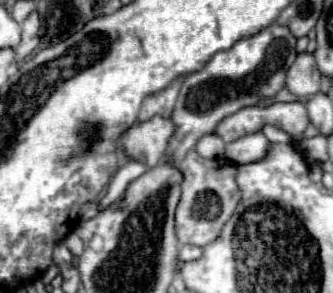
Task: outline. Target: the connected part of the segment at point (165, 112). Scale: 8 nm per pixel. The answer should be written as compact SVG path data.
M177 78L169 88L165 88L163 92L159 94L153 94L153 96L147 96L143 100L143 106L141 106L141 112L139 112L139 122L145 122L145 120L151 120L153 116L163 116L163 118L169 118L171 112L173 112L173 106L175 106L175 100L177 100L177 94L179 94L179 84L181 84L183 78Z

